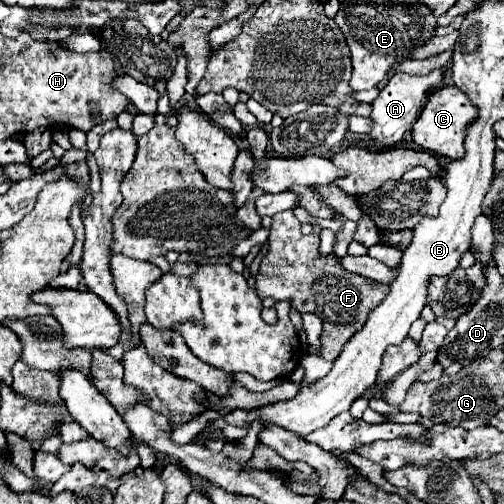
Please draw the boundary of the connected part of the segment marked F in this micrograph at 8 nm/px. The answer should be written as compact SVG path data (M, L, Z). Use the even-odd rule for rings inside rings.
M292 211L276 213L272 217L268 237L270 249L262 259L260 271L256 275L256 293L260 299L290 299L300 313L316 313L322 319L320 357L324 357L326 361L334 361L342 345L354 333L358 333L358 329L362 329L368 313L384 301L390 287L366 277L358 277L354 273L346 273L346 269L342 269L334 255L322 257L318 253L318 235L302 235L300 225L302 223L294 217Z

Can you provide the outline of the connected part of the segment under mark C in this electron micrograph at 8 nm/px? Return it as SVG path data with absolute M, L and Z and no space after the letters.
M444 85L440 89L434 89L430 97L426 99L426 105L422 107L422 115L418 115L418 121L412 127L412 141L434 153L448 159L462 159L464 157L464 129L470 125L476 117L476 109L468 101L468 97L454 85Z

